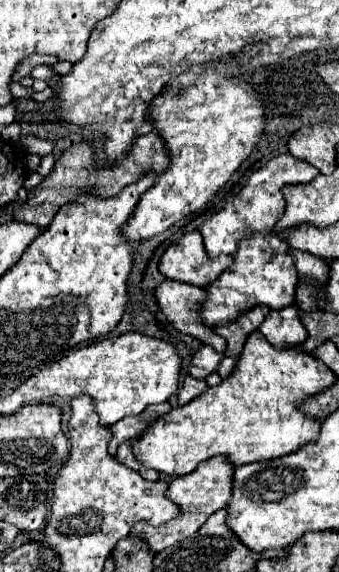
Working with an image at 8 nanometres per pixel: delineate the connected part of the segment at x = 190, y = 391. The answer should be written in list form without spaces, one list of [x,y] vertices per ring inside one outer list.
[[[185,376],[183,380],[183,386],[181,386],[181,392],[179,392],[179,404],[187,404],[191,402],[193,398],[197,398],[199,394],[203,394],[207,390],[207,382],[205,380],[197,380],[193,376]]]

